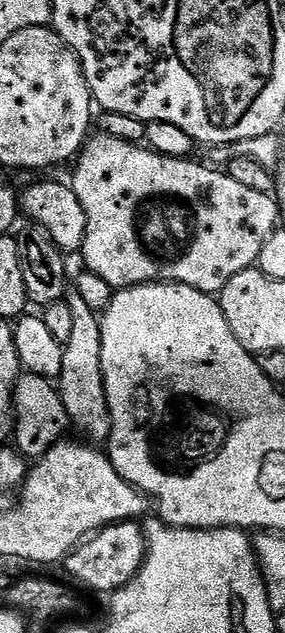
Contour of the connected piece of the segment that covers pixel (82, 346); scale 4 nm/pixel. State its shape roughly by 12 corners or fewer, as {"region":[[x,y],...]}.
{"region":[[73,291],[59,392],[74,430],[108,442],[101,317]]}

